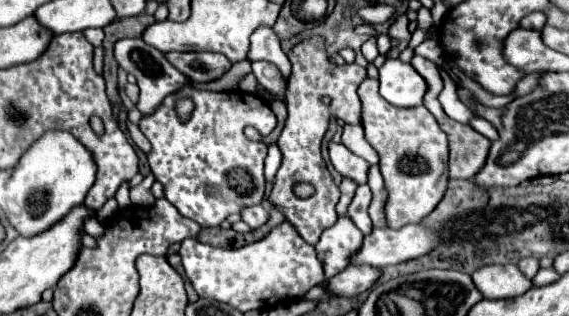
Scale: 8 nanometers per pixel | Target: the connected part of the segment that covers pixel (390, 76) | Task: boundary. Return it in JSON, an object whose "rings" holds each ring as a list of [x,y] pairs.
{"rings":[[[387,59],[379,67],[379,81],[381,97],[395,107],[417,107],[427,93],[425,79],[411,63],[403,63],[401,59]]]}

